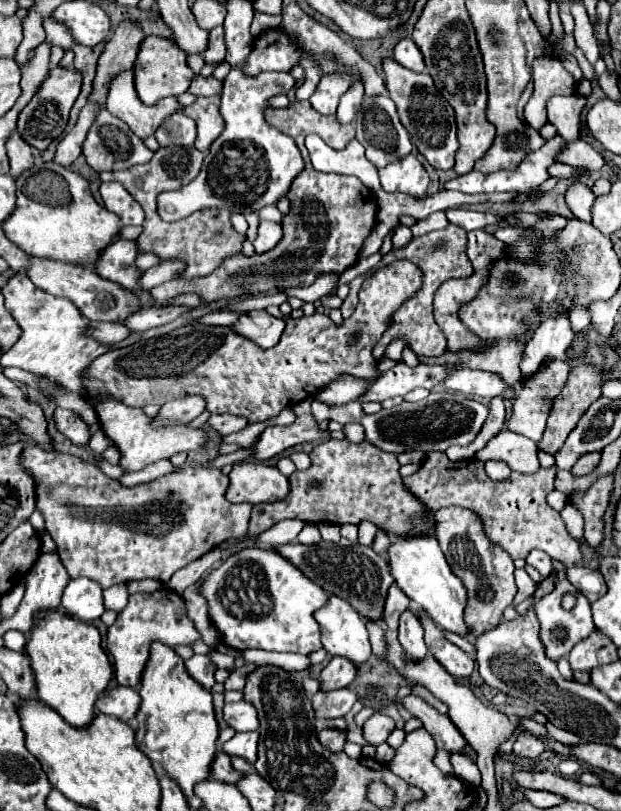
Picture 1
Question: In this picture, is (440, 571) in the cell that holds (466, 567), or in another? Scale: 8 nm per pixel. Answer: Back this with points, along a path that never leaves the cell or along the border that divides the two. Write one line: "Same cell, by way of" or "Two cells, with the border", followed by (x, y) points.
Two cells, with the border (439, 544), (441, 551), (445, 554), (449, 567), (463, 581), (468, 595)

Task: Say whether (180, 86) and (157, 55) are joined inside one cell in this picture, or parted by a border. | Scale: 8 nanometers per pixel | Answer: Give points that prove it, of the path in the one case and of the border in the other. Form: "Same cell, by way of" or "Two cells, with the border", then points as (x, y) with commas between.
Same cell, by way of (169, 71)

